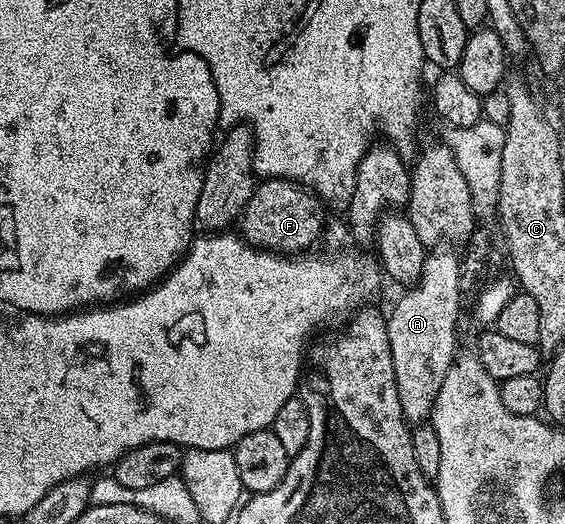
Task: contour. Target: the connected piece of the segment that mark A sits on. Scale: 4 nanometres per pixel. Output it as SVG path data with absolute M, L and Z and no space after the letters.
M427 251L418 279L403 291L406 293L386 316L400 410L406 421L414 426L423 423L434 411L436 394L440 394L440 386L444 386L444 374L454 365L459 351L458 311L464 308L464 301L457 286L459 255L452 252L455 251Z

